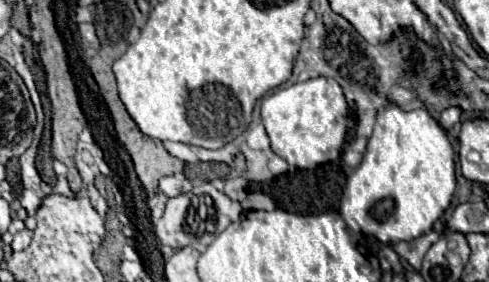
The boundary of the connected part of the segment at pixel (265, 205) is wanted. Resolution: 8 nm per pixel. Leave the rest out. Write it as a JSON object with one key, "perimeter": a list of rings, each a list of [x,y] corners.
{"perimeter":[[[251,192],[247,196],[247,208],[249,210],[273,210],[275,204],[273,204],[273,200],[267,194],[263,194],[263,192]]]}

